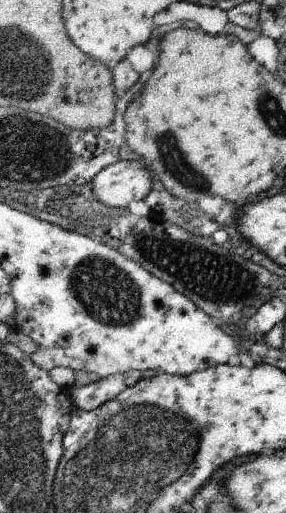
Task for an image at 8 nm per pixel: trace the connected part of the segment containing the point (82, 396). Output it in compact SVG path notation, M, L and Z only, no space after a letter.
M123 373L100 378L95 383L84 387L73 387L69 394L74 400L75 406L86 411L94 411L107 401L115 398L120 392L127 388Z

